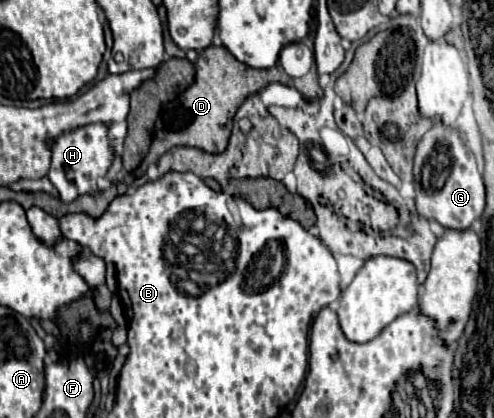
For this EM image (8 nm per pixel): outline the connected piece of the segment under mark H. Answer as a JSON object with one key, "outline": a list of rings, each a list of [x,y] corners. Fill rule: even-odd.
{"outline":[[[96,122],[96,124],[88,124],[88,126],[80,126],[76,130],[64,132],[58,138],[48,142],[48,148],[52,152],[48,178],[64,202],[74,202],[78,196],[98,192],[96,180],[106,176],[108,168],[114,162],[114,154],[116,154],[108,132],[110,132],[108,124]]]}

